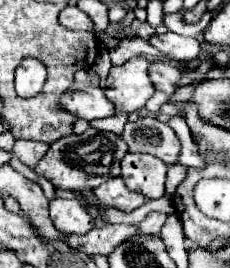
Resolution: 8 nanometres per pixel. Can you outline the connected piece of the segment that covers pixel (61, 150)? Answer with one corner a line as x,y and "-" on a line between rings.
89,128
83,134
69,134
61,140
55,140
35,166
35,174
47,178
55,188
61,190
93,190
105,180
121,174
119,162
125,154
127,144
117,134

